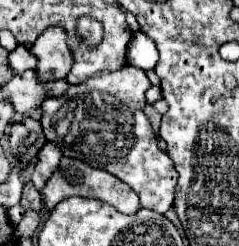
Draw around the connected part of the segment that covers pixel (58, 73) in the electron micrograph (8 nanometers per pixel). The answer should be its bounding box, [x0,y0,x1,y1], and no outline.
[30,28,72,82]

